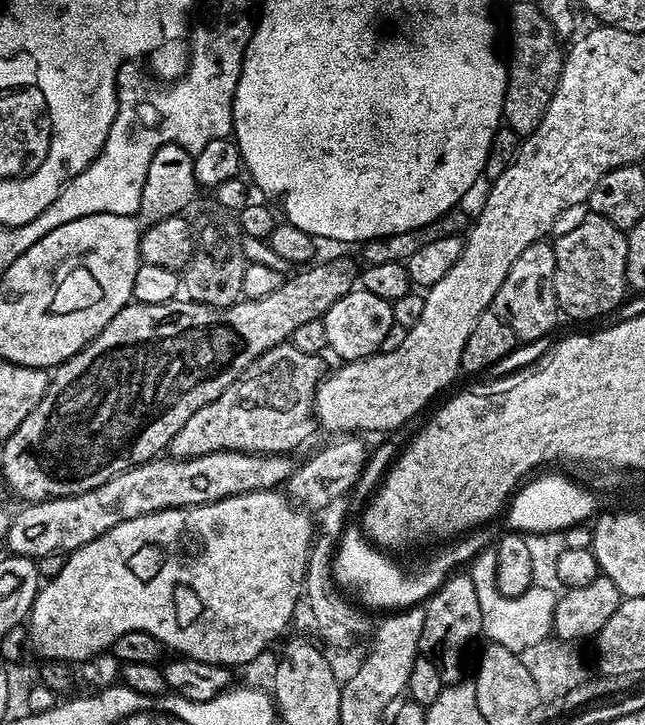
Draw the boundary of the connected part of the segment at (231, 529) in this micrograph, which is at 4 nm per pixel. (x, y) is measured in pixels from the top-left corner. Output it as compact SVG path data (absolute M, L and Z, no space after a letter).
M280 490L266 492L247 492L241 496L231 496L213 504L199 504L193 508L167 508L161 512L151 512L138 518L130 518L118 526L114 526L104 536L94 538L86 546L76 549L65 559L62 570L51 577L39 589L33 600L32 610L26 619L26 631L30 641L30 648L48 662L83 662L101 652L107 652L115 640L131 632L145 632L156 640L161 640L173 653L190 660L201 660L211 664L225 666L245 666L264 655L273 647L272 643L289 630L293 623L295 603L298 602L300 592L304 588L304 575L308 551L312 549L314 535L314 520L307 511L301 510L287 495Z

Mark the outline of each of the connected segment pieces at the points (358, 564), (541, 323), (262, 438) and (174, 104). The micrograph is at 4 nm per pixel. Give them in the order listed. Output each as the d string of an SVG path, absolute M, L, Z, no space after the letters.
M489 521L459 537L456 541L441 545L440 554L436 555L432 562L426 563L422 570L406 573L388 557L391 555L368 540L359 525L349 525L340 536L339 546L336 548L335 558L332 561L332 576L341 589L358 592L360 596L358 602L363 609L372 612L374 610L384 610L383 612L407 610L425 603L452 573L461 569L458 567L469 565L484 551L491 549L503 534L504 526L501 521Z
M547 239L536 244L526 246L522 254L510 266L510 274L502 278L502 286L498 286L498 294L494 294L491 311L496 313L510 330L514 330L517 341L527 342L542 339L549 335L556 324L556 319L561 319L562 313L556 304L556 291L554 290L554 250Z
M291 342L266 350L214 402L202 406L174 434L171 455L177 460L187 460L215 452L292 454L318 428L316 388L326 375L320 359L317 354L298 350Z
M236 16L236 20L220 20L212 41L198 44L200 56L196 64L191 64L192 76L178 89L162 94L160 101L155 101L156 108L162 111L164 118L161 135L169 137L170 144L195 154L202 150L202 146L206 146L206 142L214 142L214 138L232 136L232 99L253 27L252 20L240 24L240 16Z

